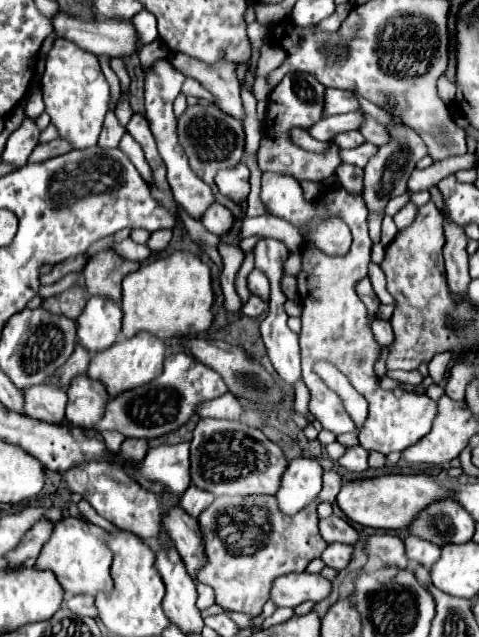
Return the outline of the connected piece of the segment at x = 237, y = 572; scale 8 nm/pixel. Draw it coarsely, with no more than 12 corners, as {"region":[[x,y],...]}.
{"region":[[219,497],[197,519],[215,603],[261,615],[273,579],[327,543],[317,501],[293,517],[275,497]]}

